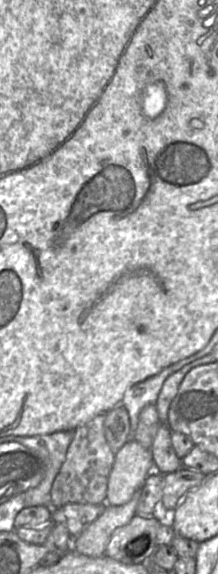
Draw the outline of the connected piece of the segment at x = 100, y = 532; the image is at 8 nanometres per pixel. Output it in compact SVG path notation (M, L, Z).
M139 493L123 505L106 504L105 510L72 540L71 550L89 557L103 556L112 534L136 516Z

